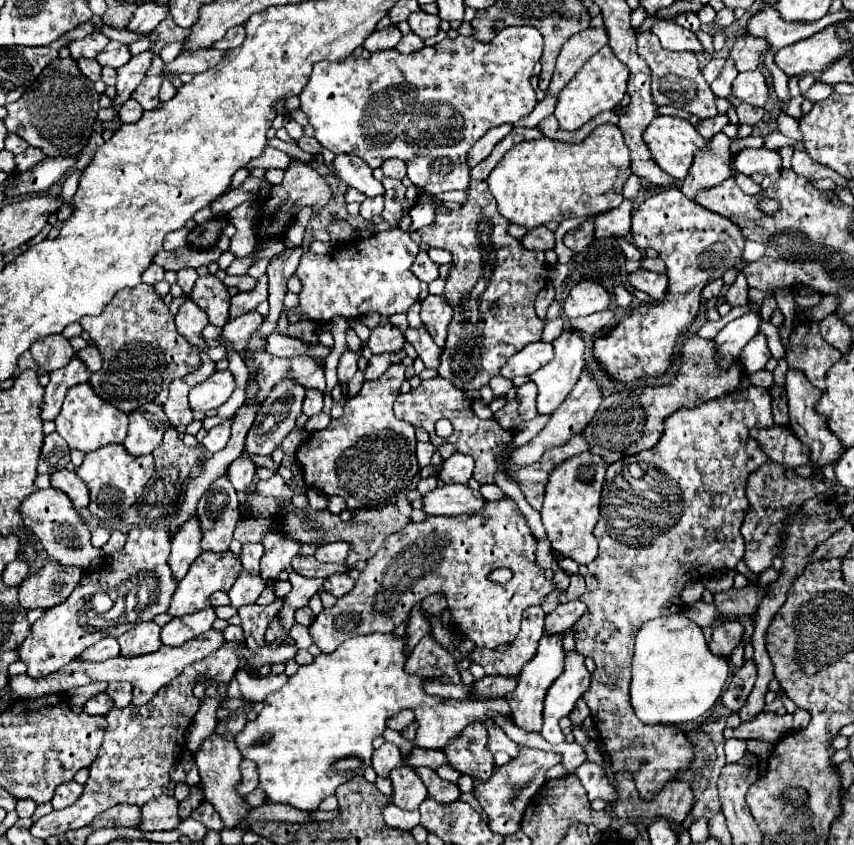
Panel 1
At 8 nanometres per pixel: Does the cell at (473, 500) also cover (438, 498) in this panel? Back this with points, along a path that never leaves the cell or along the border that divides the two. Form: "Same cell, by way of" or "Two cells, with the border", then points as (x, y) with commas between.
Same cell, by way of (463, 507)

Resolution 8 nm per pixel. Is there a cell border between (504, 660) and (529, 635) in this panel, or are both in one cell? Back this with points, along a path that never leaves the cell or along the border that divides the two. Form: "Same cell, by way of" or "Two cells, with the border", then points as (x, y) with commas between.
Same cell, by way of (518, 648)

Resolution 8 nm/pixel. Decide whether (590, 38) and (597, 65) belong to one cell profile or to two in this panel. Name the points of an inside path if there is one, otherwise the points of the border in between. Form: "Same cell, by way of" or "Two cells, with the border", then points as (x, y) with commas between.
Two cells, with the border (558, 96), (561, 89), (571, 81), (577, 74), (577, 71), (596, 52), (608, 46)

